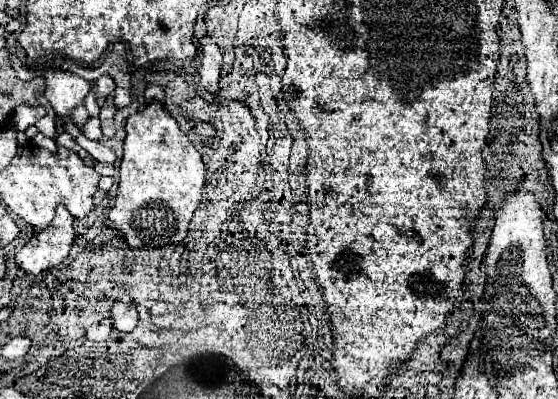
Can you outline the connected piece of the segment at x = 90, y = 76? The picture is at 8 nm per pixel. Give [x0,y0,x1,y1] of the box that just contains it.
[45,42,131,108]

